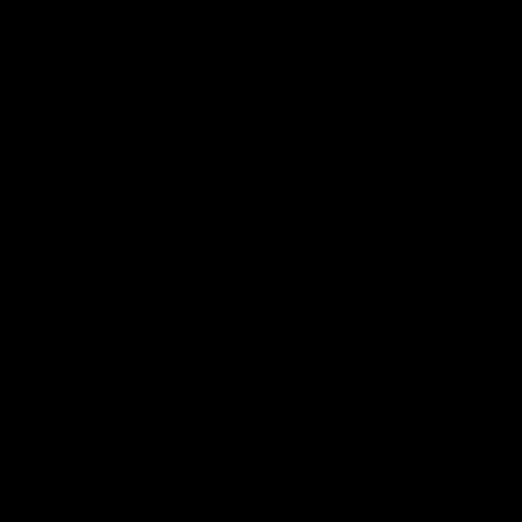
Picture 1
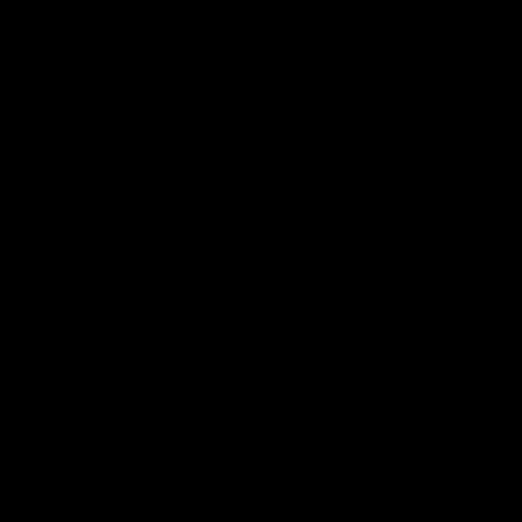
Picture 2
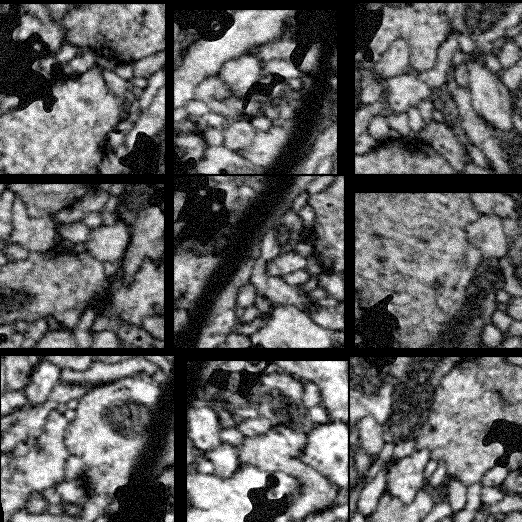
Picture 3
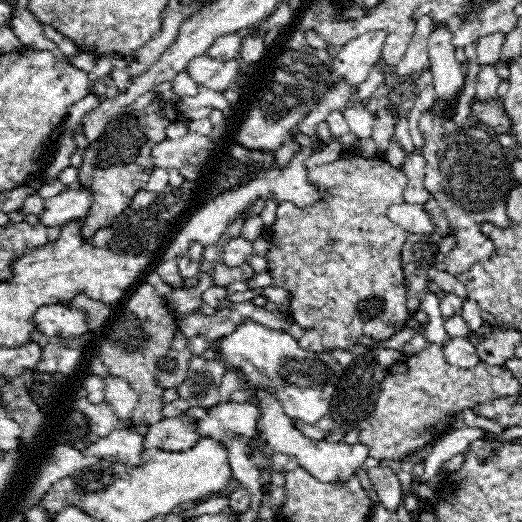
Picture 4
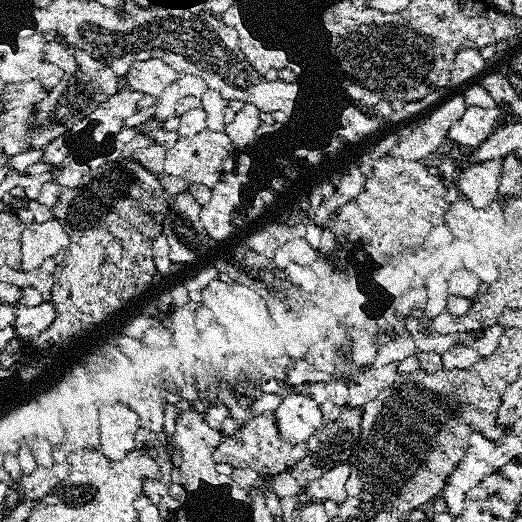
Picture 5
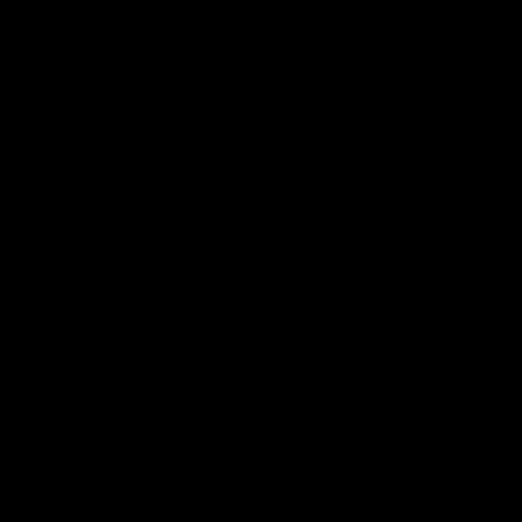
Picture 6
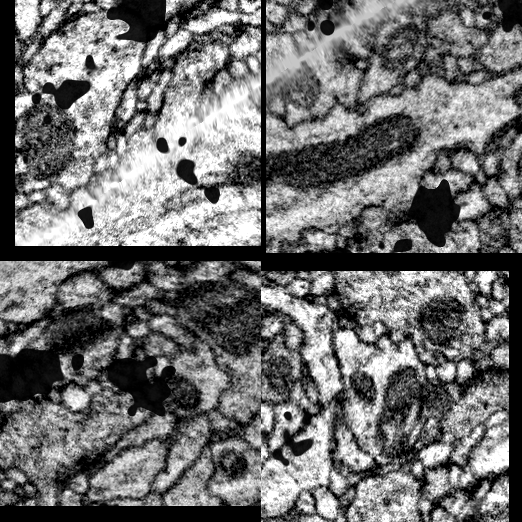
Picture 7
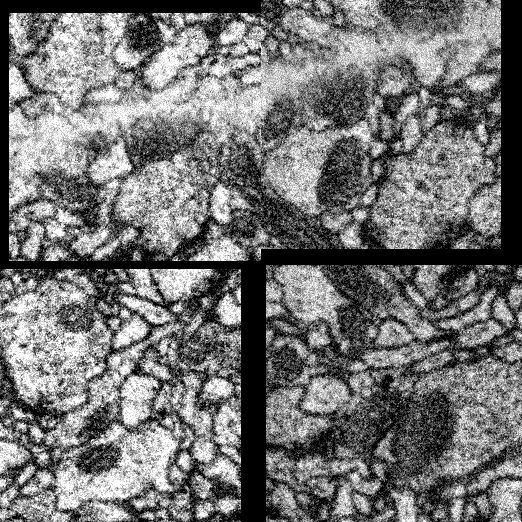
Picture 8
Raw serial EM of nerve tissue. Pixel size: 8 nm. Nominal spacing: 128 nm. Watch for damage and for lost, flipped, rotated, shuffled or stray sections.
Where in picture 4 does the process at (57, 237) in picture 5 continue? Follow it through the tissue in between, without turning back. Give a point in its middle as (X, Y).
(73, 205)

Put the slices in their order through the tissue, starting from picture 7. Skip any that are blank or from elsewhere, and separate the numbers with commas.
7, 4, 3, 8, 5

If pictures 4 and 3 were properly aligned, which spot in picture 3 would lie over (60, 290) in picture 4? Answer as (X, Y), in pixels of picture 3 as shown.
(115, 316)

